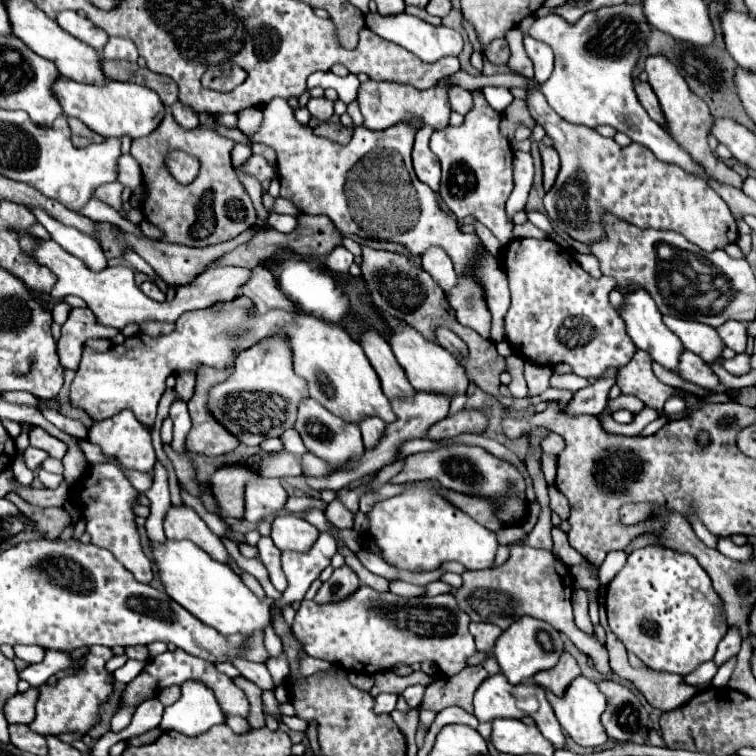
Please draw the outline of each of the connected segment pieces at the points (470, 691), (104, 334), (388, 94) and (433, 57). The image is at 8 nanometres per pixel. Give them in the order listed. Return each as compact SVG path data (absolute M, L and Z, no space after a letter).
M490 656L476 666L464 668L464 672L452 676L452 680L436 680L426 688L424 700L418 706L418 710L432 710L438 714L448 706L460 706L466 712L472 712L474 692L488 676L494 676L498 672L500 668L496 664L496 658Z
M72 308L68 320L62 326L62 336L58 340L58 356L64 368L76 370L82 358L82 350L86 340L90 338L108 338L118 336L116 328L100 328L96 318L88 308Z
M368 80L360 86L358 90L358 104L364 116L364 124L370 130L384 130L390 128L392 124L404 120L404 118L420 118L422 126L432 126L434 130L446 128L448 118L450 118L450 104L448 104L448 92L446 88L428 88L428 90L418 90L410 84L400 84L400 82L376 82Z
M402 12L400 16L392 16L392 18L386 18L386 16L380 16L380 14L366 14L366 26L376 32L378 36L410 50L412 54L416 54L422 62L438 62L440 58L446 58L446 56L458 56L462 52L462 36L452 30L452 28L446 28L446 26L432 26L416 16L410 16L406 12Z

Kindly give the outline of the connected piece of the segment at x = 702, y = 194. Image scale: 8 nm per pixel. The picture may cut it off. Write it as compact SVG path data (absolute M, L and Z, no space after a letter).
M528 88L528 108L536 122L552 138L560 154L560 172L552 190L544 196L544 208L552 226L586 246L604 238L604 214L612 214L638 228L674 230L706 252L714 252L738 240L738 226L728 204L700 178L676 164L664 164L642 144L620 146L594 128L576 126L552 112L542 92Z

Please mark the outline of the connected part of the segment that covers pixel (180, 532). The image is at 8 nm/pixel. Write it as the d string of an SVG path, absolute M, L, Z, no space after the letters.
M188 506L170 508L164 520L164 532L168 540L190 540L198 544L214 560L228 564L230 554L220 538L206 526L206 522Z

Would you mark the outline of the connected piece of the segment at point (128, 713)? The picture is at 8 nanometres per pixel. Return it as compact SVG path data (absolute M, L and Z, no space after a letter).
M124 708L124 710L118 710L112 718L112 730L114 732L120 732L122 728L126 728L130 724L130 718L134 714L134 708Z

